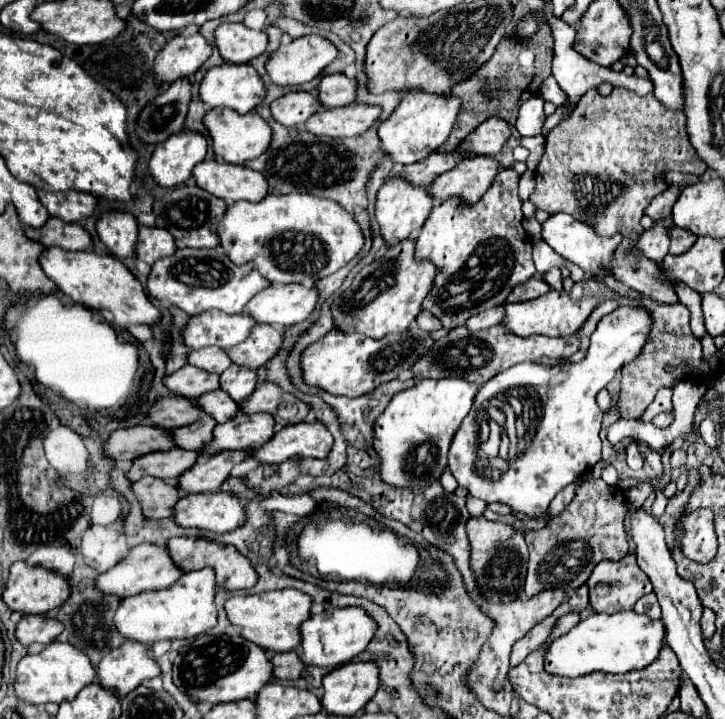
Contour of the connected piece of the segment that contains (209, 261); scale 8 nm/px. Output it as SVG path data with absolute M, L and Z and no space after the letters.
M177 248L171 256L161 258L151 266L147 278L147 290L157 300L167 300L181 308L189 316L201 314L205 310L221 310L225 314L239 314L247 300L251 300L259 290L267 288L267 280L251 266L233 266L229 258L219 248L197 250L197 248Z

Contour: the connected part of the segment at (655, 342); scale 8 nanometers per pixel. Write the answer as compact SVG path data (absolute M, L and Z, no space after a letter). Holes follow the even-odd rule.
M591 274L589 278L599 280L603 286L607 286L615 296L627 298L627 300L635 300L637 306L645 308L653 320L651 324L651 332L649 338L645 342L645 346L641 348L639 356L635 360L631 360L629 364L623 366L623 378L621 378L621 396L619 396L619 410L623 418L635 418L641 416L643 410L653 402L655 394L659 388L663 386L675 386L679 380L683 378L705 378L707 376L707 366L703 364L703 356L701 356L701 342L695 340L691 328L689 328L689 310L687 306L683 306L681 302L675 304L663 304L657 302L629 286L625 286L623 282L615 280L611 274ZM671 364L675 366L675 372L669 374L665 372L665 366Z

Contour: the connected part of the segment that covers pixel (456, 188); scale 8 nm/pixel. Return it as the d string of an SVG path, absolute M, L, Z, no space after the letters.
M471 156L461 160L455 168L437 176L427 188L427 194L433 200L459 198L463 204L471 206L485 194L497 172L499 162L495 158Z

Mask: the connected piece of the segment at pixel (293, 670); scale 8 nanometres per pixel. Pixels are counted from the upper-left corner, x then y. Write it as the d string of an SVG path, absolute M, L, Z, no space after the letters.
M283 652L275 654L271 658L273 664L273 676L277 680L297 680L303 672L303 664L299 664L299 656L295 652Z

